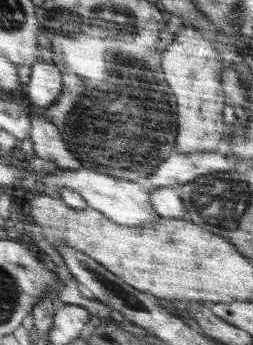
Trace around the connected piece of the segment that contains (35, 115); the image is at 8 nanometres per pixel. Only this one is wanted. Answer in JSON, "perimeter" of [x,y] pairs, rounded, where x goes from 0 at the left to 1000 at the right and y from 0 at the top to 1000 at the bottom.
{"perimeter":[[[111,304],[99,316],[123,348],[115,403],[138,449],[158,461],[213,470],[229,493],[316,487],[316,467],[273,438],[225,362],[182,345],[166,322],[134,304]]]}

